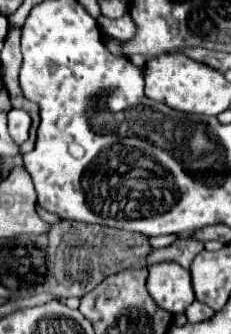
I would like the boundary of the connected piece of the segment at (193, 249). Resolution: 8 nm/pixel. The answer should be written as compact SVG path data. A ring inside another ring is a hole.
M181 238L181 240L175 240L171 246L167 248L157 248L153 250L149 256L147 256L147 266L151 264L157 264L157 262L163 262L163 260L173 260L177 264L181 264L183 268L189 268L193 258L203 250L203 244L201 242L195 242L195 240L189 240L189 238Z

